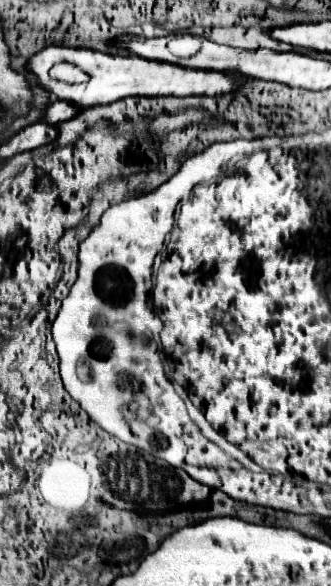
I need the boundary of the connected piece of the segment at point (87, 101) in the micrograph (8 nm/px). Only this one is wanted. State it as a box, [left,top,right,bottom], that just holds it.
[25,46,235,108]

